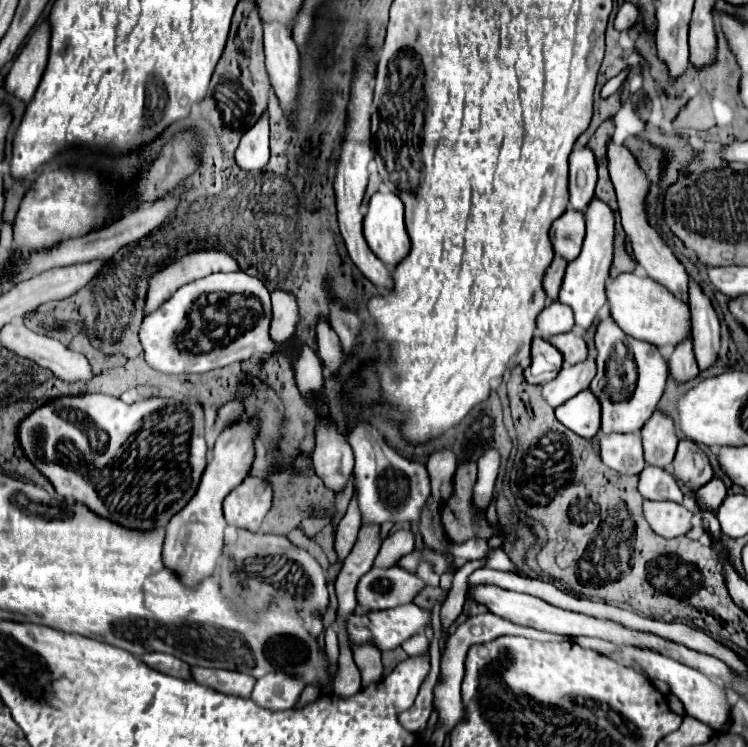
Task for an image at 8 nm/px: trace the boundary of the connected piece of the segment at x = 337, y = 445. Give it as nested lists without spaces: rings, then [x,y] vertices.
[[[326,417],[316,429],[316,451],[312,461],[316,475],[324,481],[324,485],[340,493],[352,475],[354,455],[344,435],[330,425]]]

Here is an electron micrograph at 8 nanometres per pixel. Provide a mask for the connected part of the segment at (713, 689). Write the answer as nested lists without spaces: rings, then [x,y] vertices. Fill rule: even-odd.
[[[580,637],[580,639],[574,639],[580,647],[584,649],[590,649],[590,651],[596,651],[612,661],[618,661],[622,667],[638,667],[646,677],[650,679],[656,679],[656,681],[664,681],[668,687],[670,687],[670,693],[676,695],[684,709],[686,709],[686,715],[710,725],[714,731],[722,729],[728,721],[728,713],[730,713],[730,707],[728,707],[728,697],[726,697],[726,691],[720,683],[714,683],[710,681],[706,675],[702,675],[700,671],[692,669],[692,667],[686,667],[666,655],[660,655],[658,651],[652,651],[652,649],[644,649],[644,647],[628,647],[628,645],[616,645],[616,643],[608,643],[606,639],[588,639],[588,637]]]

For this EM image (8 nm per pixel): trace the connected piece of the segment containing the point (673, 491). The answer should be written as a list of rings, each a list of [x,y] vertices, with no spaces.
[[[646,467],[638,477],[640,477],[638,491],[644,499],[682,503],[684,495],[678,487],[678,481],[672,477],[672,473],[664,471],[660,467]]]

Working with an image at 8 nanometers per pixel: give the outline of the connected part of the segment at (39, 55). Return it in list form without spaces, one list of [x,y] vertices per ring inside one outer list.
[[[44,21],[40,27],[34,29],[28,43],[18,53],[8,77],[6,77],[6,93],[14,95],[20,101],[30,101],[40,77],[46,69],[48,59],[48,37],[50,25]]]

